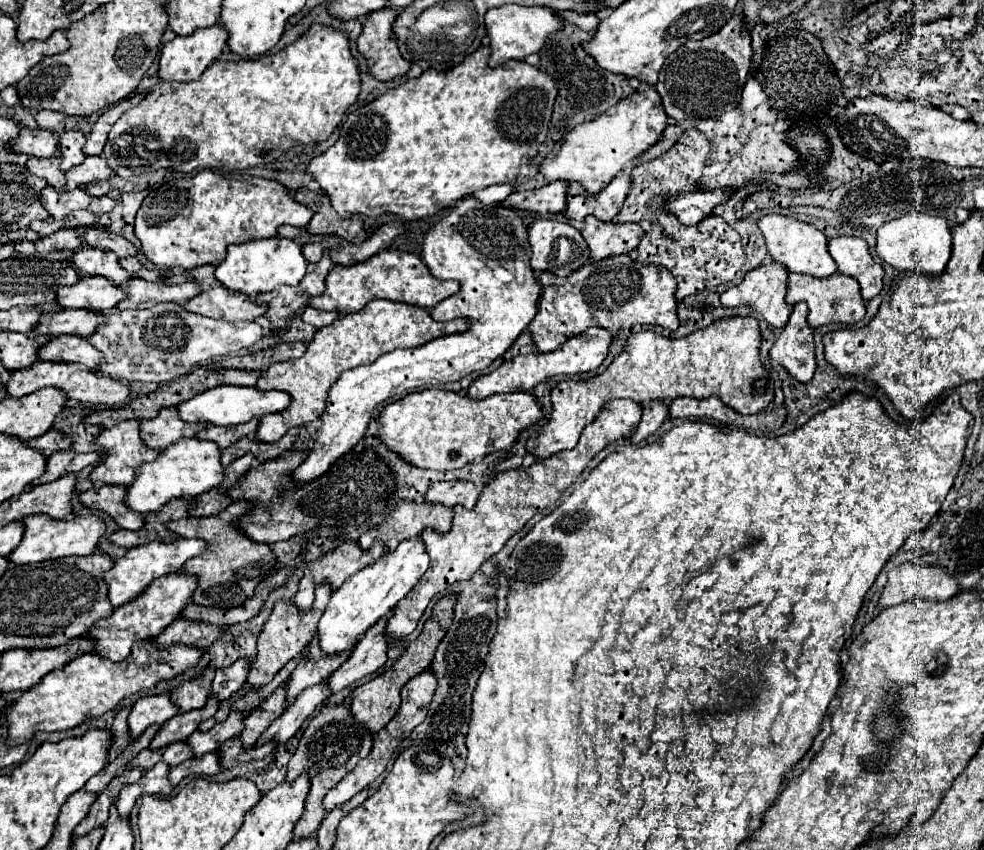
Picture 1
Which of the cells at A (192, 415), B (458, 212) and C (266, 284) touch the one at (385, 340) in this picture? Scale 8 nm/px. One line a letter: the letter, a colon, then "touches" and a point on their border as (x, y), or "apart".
A: touches (276, 389)
B: touches (401, 347)
C: apart

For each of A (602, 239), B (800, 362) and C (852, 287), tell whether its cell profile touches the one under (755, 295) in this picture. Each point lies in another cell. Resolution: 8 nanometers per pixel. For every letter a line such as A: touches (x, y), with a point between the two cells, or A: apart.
A: apart
B: touches (787, 321)
C: touches (786, 292)

